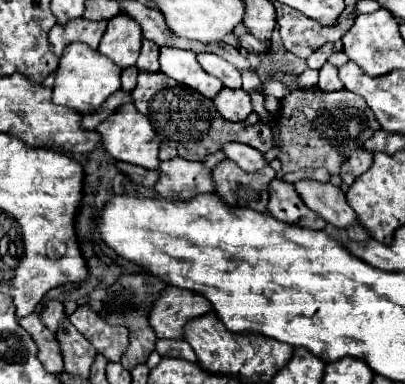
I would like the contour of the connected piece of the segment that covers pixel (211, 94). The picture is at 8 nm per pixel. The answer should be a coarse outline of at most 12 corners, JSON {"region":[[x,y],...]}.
{"region":[[163,46],[163,74],[215,98],[219,78],[199,66],[195,52]]}

